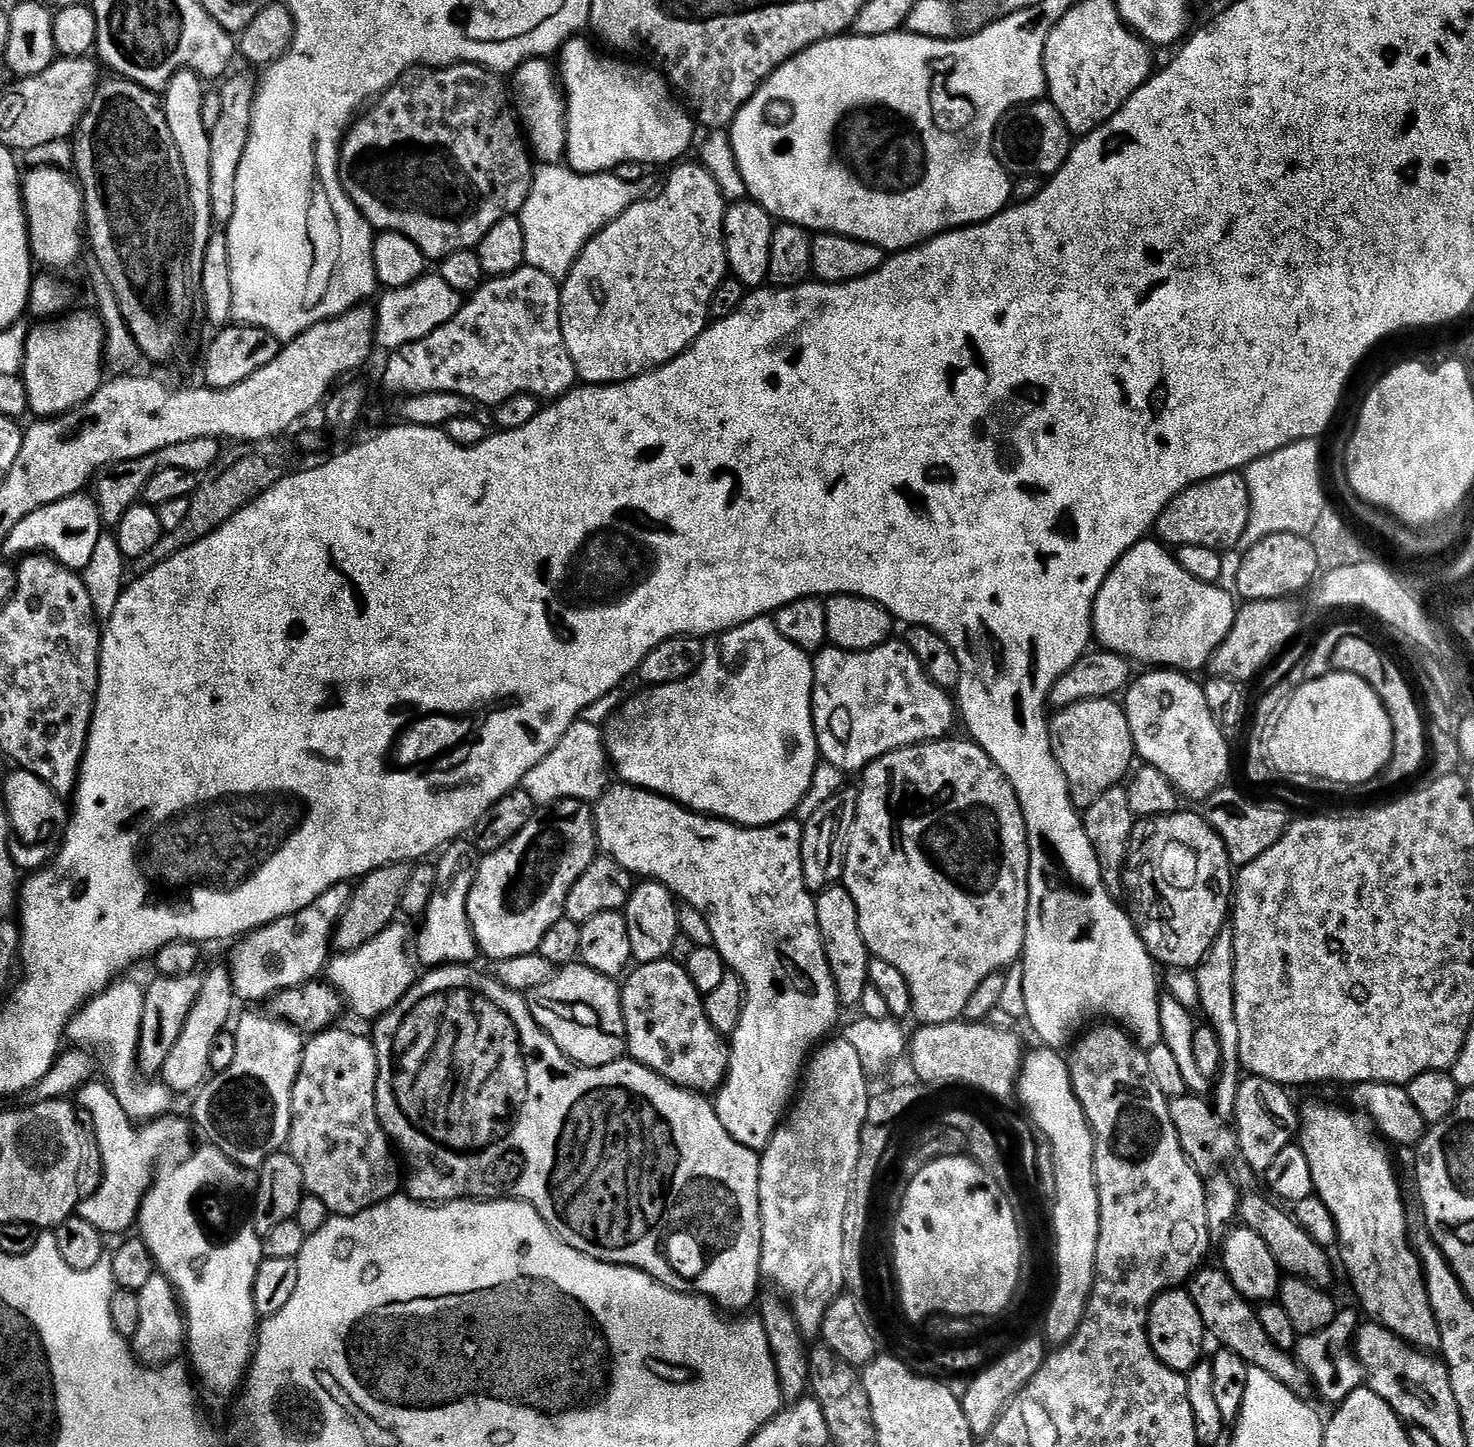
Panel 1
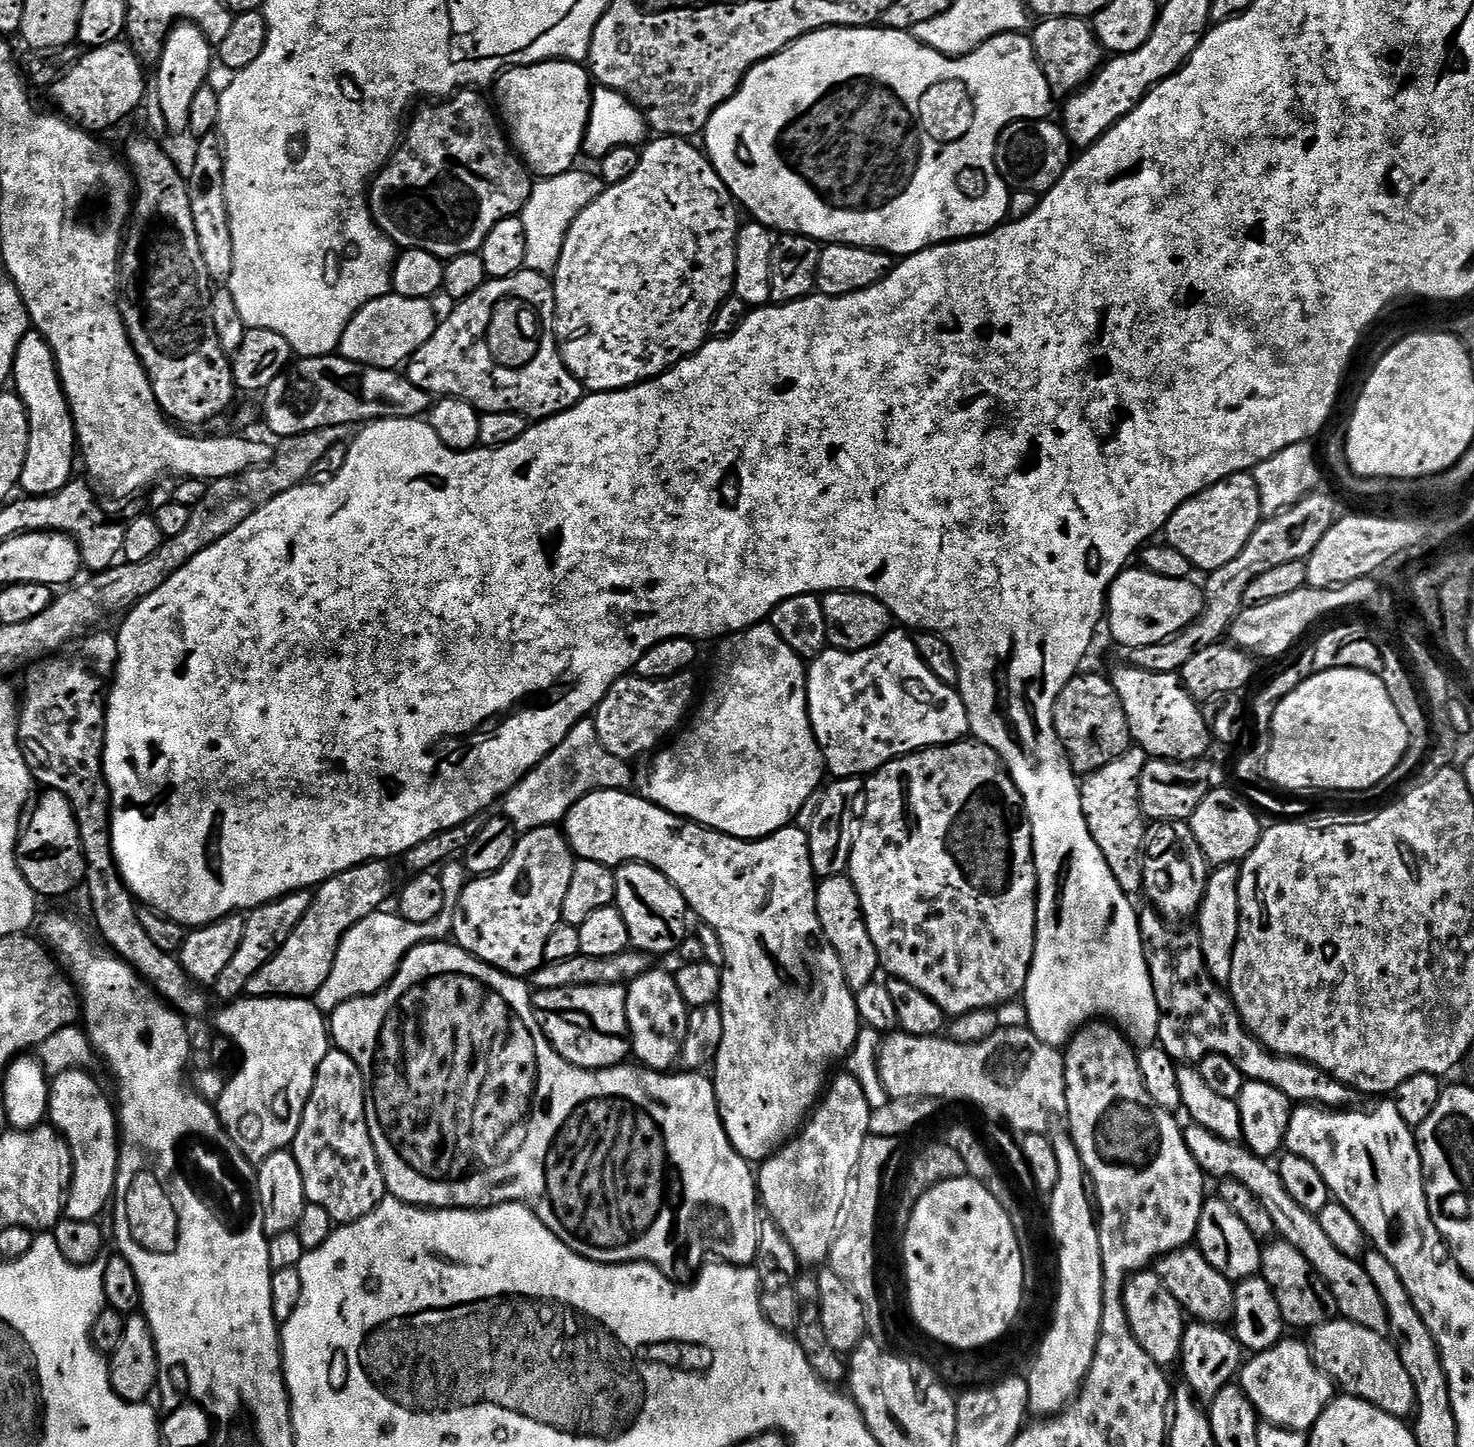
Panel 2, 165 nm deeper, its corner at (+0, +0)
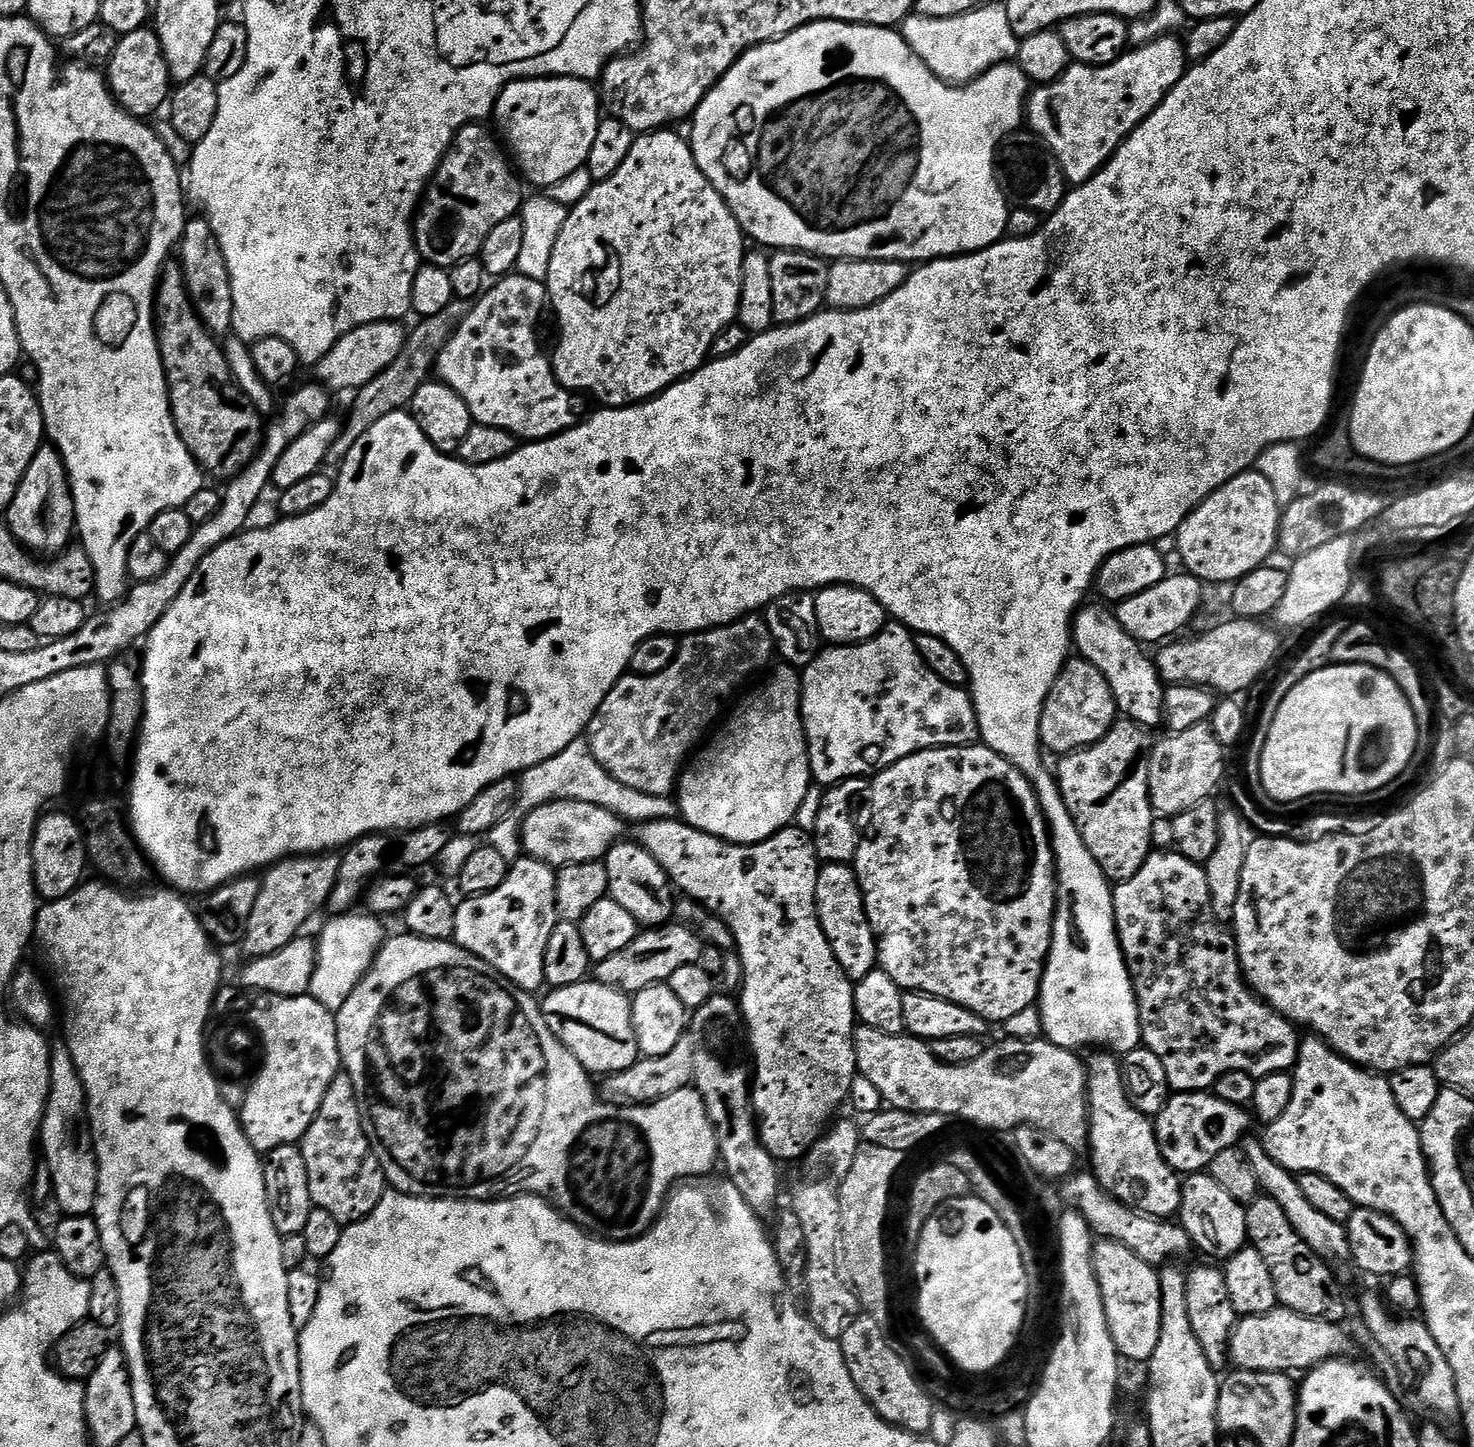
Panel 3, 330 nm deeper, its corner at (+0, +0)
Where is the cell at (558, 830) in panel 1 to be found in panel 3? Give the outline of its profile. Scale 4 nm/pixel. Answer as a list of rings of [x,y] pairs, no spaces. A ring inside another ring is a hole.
[[[521,858],[509,867],[506,882],[498,890],[467,897],[456,904],[455,943],[501,972],[511,984],[533,994],[545,987],[546,942],[550,942],[550,934],[558,923],[556,873],[551,864]]]

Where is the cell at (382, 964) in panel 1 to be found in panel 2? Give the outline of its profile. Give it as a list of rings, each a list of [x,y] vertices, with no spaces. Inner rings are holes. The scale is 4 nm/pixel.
[[[453,858],[439,869],[442,890],[446,890],[446,902],[442,906],[442,914],[431,922],[406,922],[395,911],[381,910],[370,914],[370,918],[362,918],[347,932],[338,946],[338,954],[334,958],[334,966],[316,992],[314,1003],[321,1012],[331,1014],[335,1008],[342,1006],[347,1000],[359,996],[372,996],[380,992],[392,980],[393,974],[400,969],[404,956],[419,944],[444,942],[452,936],[454,914],[458,910],[458,898],[470,879],[467,868],[459,859]]]

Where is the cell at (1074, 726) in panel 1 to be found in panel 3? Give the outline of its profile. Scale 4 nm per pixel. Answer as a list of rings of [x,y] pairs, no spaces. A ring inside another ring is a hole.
[[[1072,658],[1058,674],[1052,693],[1042,706],[1040,743],[1049,753],[1079,752],[1081,748],[1089,748],[1091,744],[1106,738],[1117,719],[1116,699],[1102,670],[1098,670],[1098,666],[1094,666],[1086,659]]]

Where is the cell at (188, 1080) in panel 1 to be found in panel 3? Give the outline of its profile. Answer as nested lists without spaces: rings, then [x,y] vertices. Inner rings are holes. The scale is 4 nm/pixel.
[[[317,854],[314,856],[290,856],[286,860],[280,860],[263,873],[260,880],[260,893],[258,902],[254,902],[254,910],[250,914],[250,922],[246,922],[246,934],[242,941],[245,957],[255,958],[274,954],[274,950],[282,950],[290,941],[305,931],[308,919],[328,904],[330,894],[338,882],[338,870],[340,869],[340,856],[336,854]]]

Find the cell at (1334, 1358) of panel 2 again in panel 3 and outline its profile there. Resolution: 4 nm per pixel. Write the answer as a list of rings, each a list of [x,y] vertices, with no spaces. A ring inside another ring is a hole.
[[[1277,1306],[1266,1314],[1246,1316],[1236,1321],[1228,1351],[1231,1363],[1242,1372],[1307,1373],[1328,1360],[1349,1355],[1348,1336],[1340,1324],[1306,1318],[1294,1310]]]

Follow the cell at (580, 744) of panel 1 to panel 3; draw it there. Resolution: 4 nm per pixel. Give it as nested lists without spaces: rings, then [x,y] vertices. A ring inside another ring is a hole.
[[[581,738],[570,742],[566,750],[554,754],[554,758],[546,758],[546,762],[538,762],[538,766],[527,768],[519,777],[520,797],[516,809],[509,814],[486,837],[487,847],[498,850],[508,865],[513,865],[525,855],[524,850],[524,820],[534,810],[559,800],[574,802],[590,802],[594,806],[602,806],[615,812],[621,818],[629,821],[643,822],[646,820],[675,820],[678,816],[678,804],[672,796],[647,796],[642,790],[630,790],[630,786],[622,786],[618,778],[611,776],[608,771],[594,758],[587,739]]]

